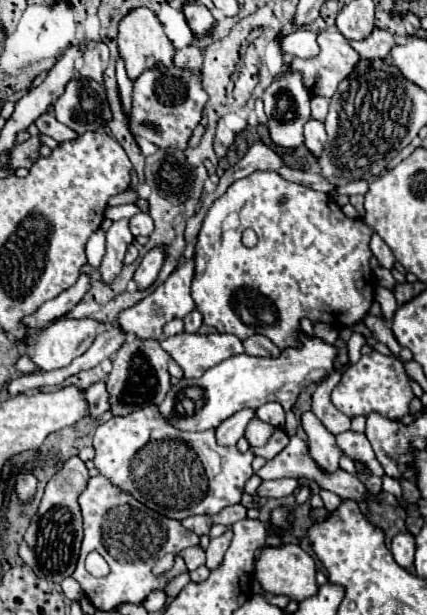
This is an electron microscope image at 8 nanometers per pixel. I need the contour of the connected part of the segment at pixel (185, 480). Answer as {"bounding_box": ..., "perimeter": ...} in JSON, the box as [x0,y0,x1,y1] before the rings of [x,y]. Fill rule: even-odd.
{"bounding_box":[92,406,286,520],"perimeter":[[[146,406],[126,416],[110,418],[96,428],[92,442],[96,450],[94,464],[102,476],[110,478],[118,488],[148,508],[176,520],[194,514],[218,514],[222,508],[238,504],[244,484],[252,476],[252,460],[256,456],[272,460],[286,444],[286,432],[276,428],[266,446],[240,452],[236,446],[220,446],[216,442],[216,430],[186,432],[172,426],[158,406]]]}

